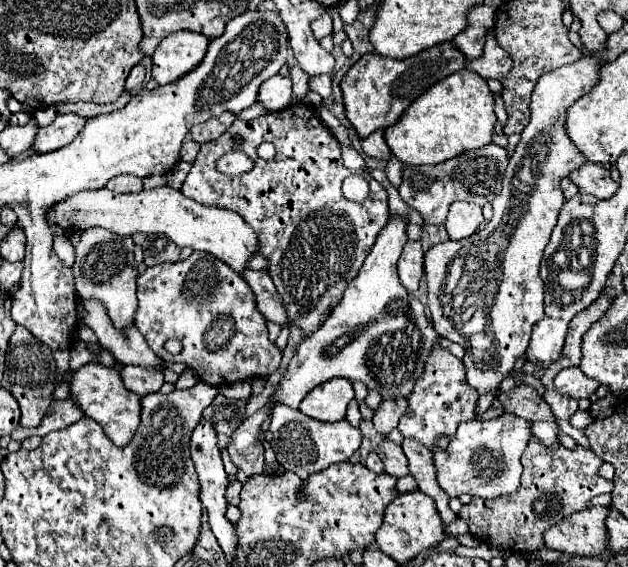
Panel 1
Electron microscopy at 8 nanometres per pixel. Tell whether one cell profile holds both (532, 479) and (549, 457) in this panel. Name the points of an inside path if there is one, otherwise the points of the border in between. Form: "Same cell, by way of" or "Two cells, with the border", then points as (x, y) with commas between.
Same cell, by way of (541, 469)

